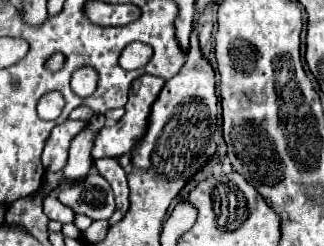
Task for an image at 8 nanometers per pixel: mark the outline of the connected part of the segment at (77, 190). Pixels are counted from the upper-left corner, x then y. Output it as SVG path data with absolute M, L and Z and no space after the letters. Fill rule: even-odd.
M92 169L82 183L60 189L58 199L74 213L88 215L94 221L108 219L114 213L112 189L96 169Z

